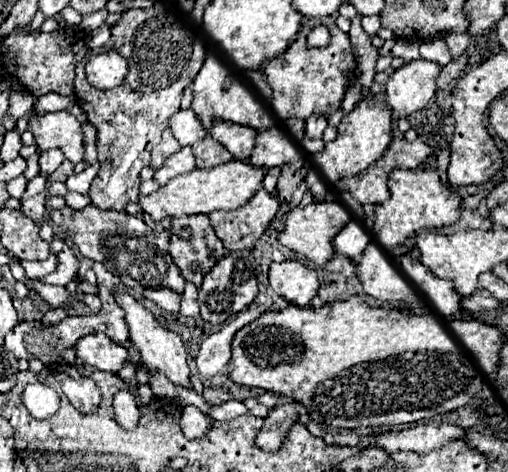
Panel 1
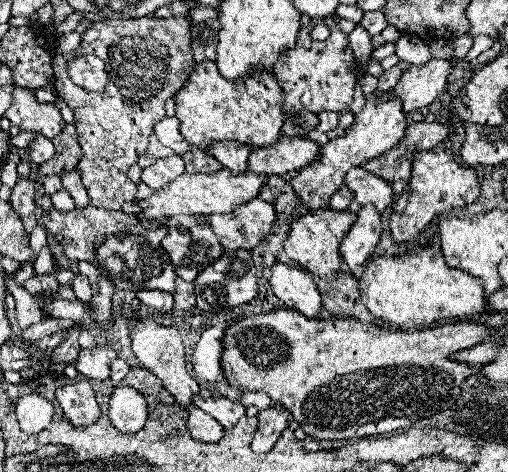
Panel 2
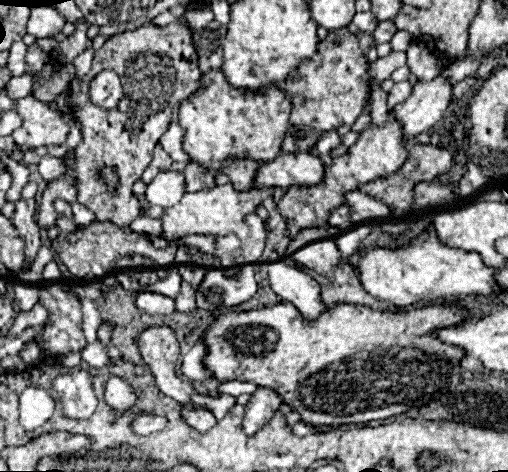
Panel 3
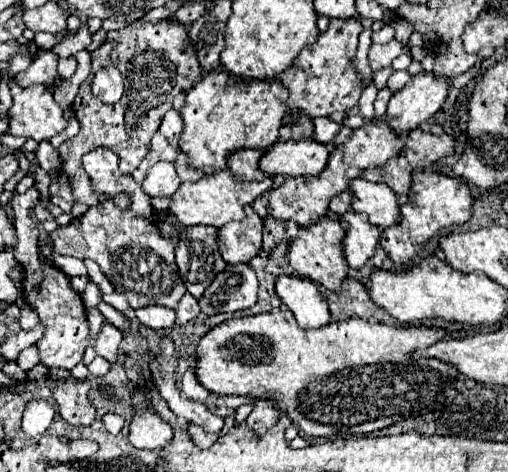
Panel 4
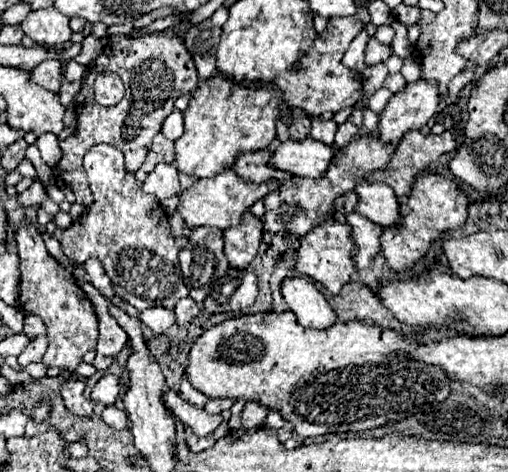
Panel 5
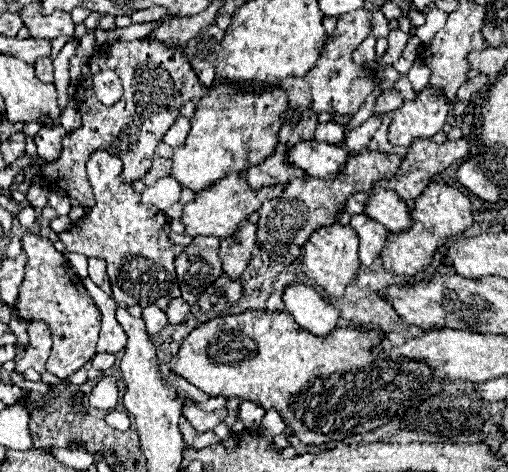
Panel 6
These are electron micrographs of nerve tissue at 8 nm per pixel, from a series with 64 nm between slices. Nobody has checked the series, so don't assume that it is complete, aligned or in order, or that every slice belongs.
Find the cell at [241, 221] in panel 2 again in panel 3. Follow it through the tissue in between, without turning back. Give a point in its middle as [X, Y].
[236, 254]

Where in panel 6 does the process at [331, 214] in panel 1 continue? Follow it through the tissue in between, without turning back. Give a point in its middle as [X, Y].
[331, 256]

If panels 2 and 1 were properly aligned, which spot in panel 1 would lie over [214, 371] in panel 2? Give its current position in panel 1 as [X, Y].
[213, 373]

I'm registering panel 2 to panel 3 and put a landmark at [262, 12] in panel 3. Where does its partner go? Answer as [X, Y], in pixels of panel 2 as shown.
[253, 7]

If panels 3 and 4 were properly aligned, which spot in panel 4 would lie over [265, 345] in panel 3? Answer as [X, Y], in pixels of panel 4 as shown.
[267, 355]

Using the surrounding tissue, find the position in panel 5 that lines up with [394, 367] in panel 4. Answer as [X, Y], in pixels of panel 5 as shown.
[394, 368]

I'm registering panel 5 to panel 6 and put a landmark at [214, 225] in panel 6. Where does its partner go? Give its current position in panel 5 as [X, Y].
[217, 218]

